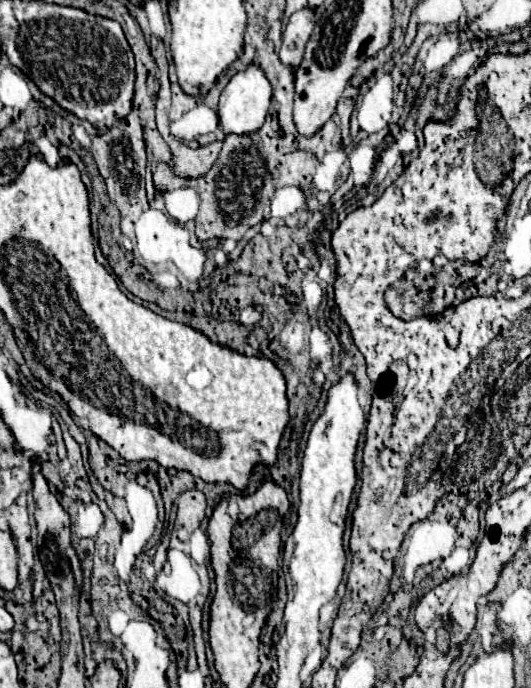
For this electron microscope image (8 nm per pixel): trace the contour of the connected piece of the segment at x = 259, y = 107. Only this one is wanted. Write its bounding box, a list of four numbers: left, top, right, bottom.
[217,64,273,134]

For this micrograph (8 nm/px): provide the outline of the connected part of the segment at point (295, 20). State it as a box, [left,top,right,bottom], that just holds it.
[281,8,315,68]

